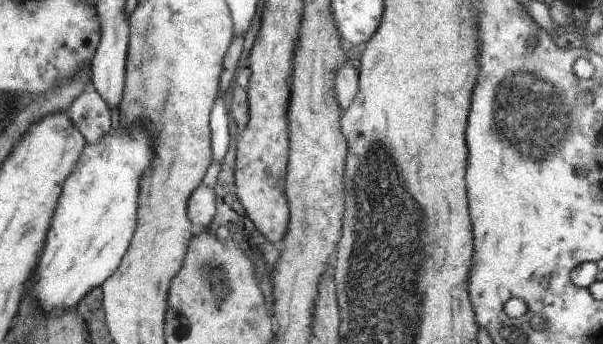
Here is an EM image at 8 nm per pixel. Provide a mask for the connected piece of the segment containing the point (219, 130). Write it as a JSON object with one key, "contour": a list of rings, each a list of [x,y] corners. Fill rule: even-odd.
{"contour":[[[218,93],[210,114],[211,159],[222,163],[229,150],[228,113],[224,105],[224,96]]]}

